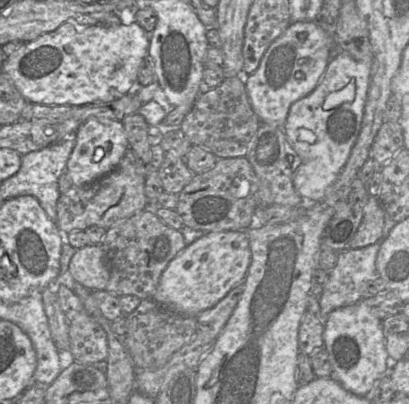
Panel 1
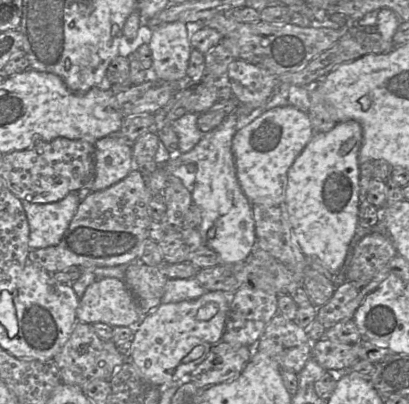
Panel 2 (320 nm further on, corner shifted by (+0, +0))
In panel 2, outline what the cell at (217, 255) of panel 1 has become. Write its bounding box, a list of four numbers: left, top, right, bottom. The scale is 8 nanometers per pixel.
[131,291,230,388]

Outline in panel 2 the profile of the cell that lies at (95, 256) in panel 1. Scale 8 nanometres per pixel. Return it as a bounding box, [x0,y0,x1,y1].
[78,278,143,328]

